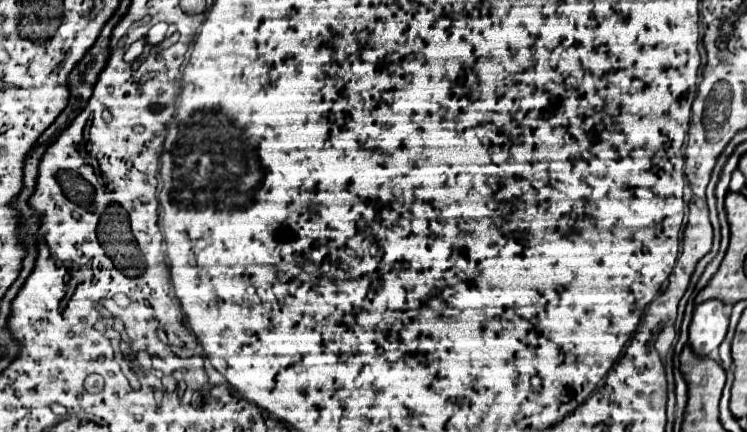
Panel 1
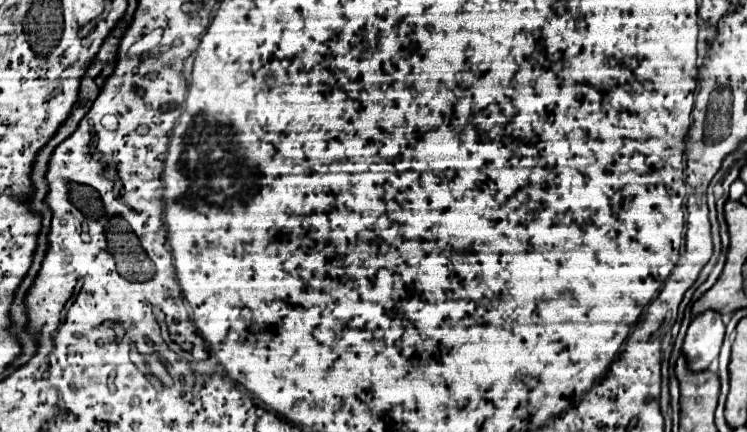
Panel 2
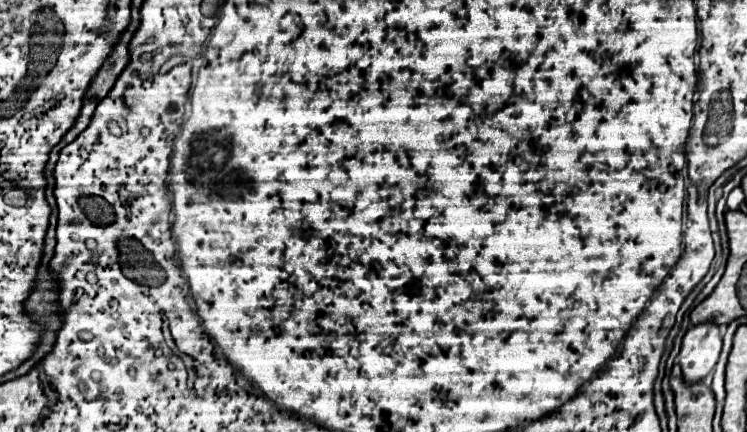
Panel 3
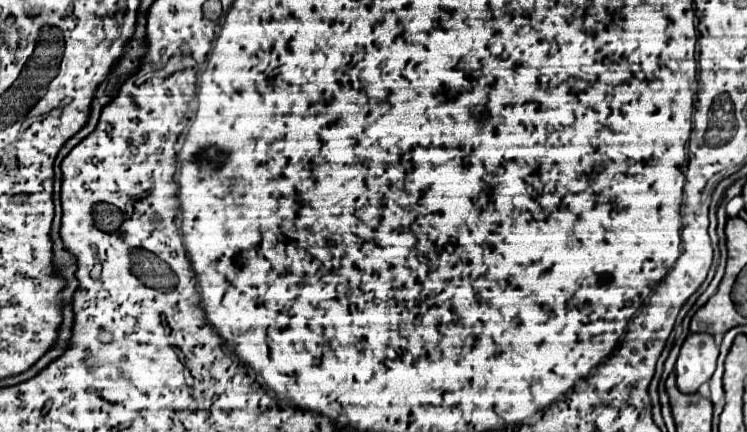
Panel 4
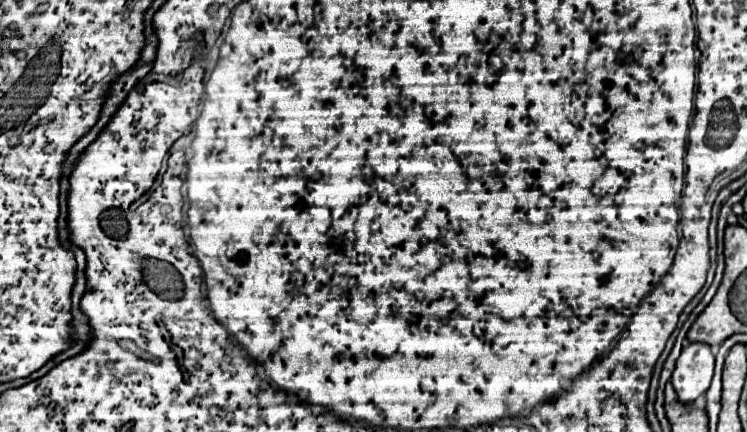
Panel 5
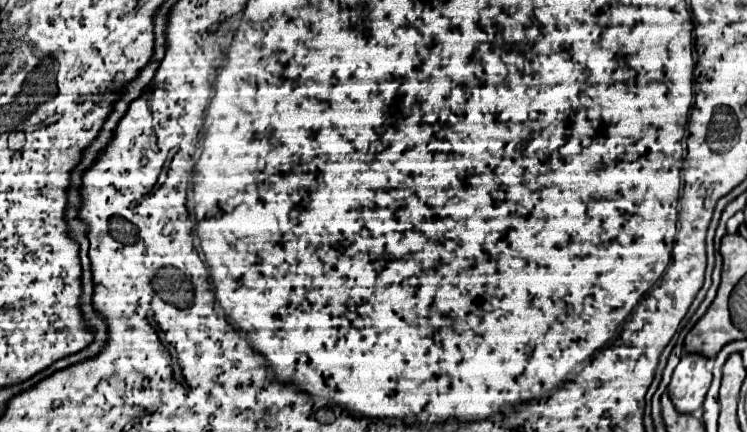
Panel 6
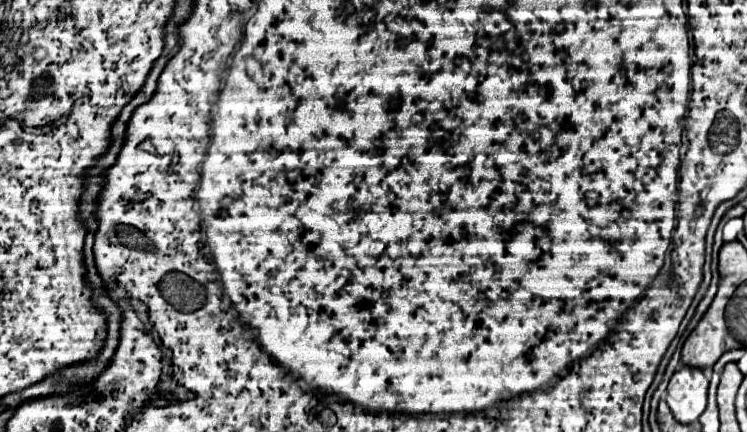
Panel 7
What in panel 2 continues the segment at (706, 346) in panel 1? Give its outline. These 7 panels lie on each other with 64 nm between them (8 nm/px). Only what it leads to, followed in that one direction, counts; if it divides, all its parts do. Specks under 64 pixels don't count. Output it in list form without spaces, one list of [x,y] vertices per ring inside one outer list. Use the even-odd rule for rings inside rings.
[[[704,312],[692,320],[684,338],[684,358],[688,370],[704,372],[718,358],[724,340],[724,322],[718,312]]]

